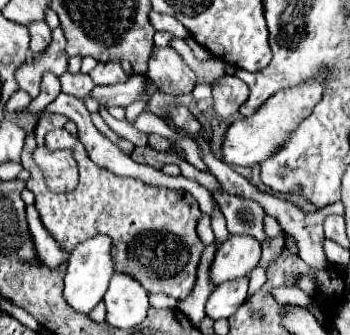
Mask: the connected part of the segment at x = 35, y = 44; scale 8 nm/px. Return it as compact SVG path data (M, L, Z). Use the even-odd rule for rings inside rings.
M38 21L38 23L32 23L28 31L30 31L30 55L36 57L50 43L50 27L46 25L46 21Z

